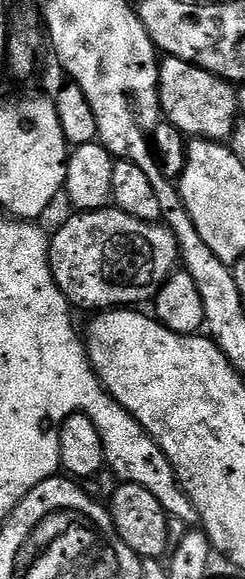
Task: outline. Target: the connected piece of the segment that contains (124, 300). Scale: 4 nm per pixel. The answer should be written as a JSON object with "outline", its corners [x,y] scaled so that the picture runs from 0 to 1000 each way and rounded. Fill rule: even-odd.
{"outline":[[[465,356],[404,361],[400,366],[290,370],[273,382],[229,397],[208,418],[208,472],[253,501],[278,525],[371,535],[469,535],[490,528],[567,528],[580,518],[612,520],[698,472],[735,454],[731,421],[714,406],[661,385],[600,387],[486,364]]]}

